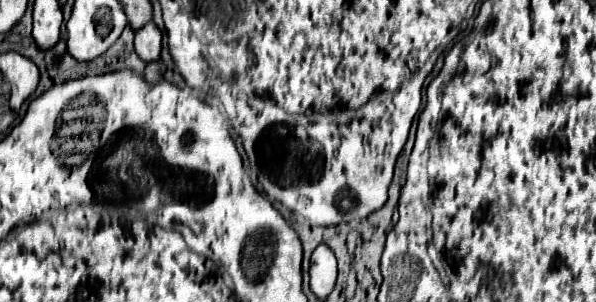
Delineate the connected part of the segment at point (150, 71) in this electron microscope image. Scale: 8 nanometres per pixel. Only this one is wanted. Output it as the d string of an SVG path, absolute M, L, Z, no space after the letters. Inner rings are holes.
M156 61L156 63L148 63L148 65L146 65L144 79L150 81L150 83L160 83L160 81L162 81L162 77L160 77L160 67L162 67L160 61Z

